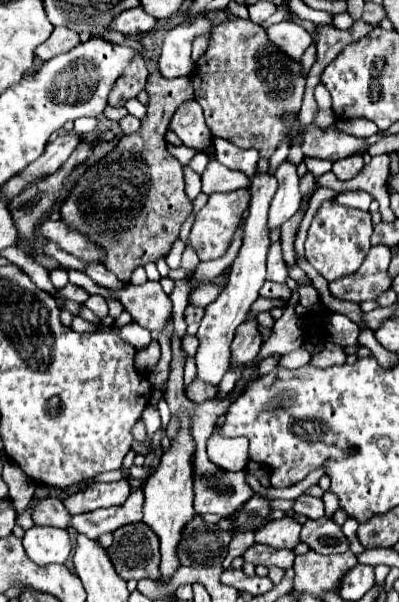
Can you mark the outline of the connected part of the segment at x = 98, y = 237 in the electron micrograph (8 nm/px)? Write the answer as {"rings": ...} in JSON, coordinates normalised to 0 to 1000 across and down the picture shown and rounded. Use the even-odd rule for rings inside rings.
{"rings":[[[381,120],[366,153],[376,156],[376,173],[351,216],[306,226],[281,252],[226,276],[150,349],[160,369],[266,409],[261,442],[311,468],[326,465],[341,442],[416,425],[451,375],[481,352],[481,336],[461,319],[461,276],[421,252],[411,219],[436,183],[461,166],[486,163],[486,146],[466,126],[416,133]]]}

